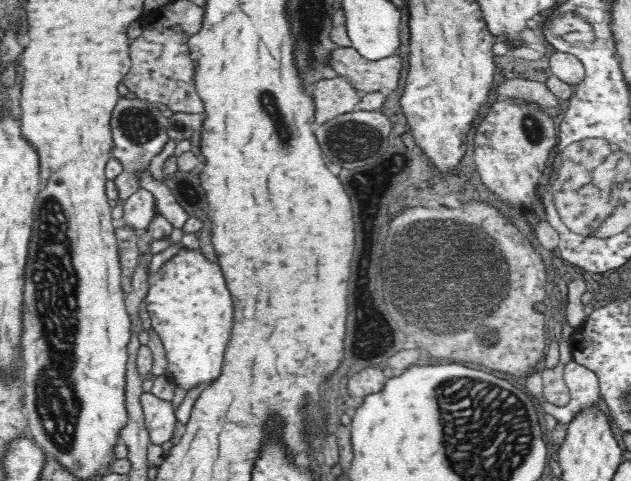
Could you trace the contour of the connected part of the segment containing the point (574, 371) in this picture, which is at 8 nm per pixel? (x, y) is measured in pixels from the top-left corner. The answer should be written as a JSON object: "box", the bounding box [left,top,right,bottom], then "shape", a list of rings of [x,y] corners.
{"box":[538,361,601,425],"shape":[[[576,361],[568,362],[562,372],[571,394],[570,402],[564,406],[556,406],[542,397],[541,405],[538,406],[545,414],[554,416],[558,423],[568,425],[578,411],[597,405],[601,392],[597,374]]]}

